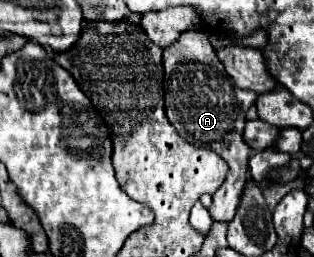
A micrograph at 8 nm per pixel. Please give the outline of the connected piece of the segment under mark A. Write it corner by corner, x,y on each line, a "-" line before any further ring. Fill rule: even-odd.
185,32
181,38
165,48
163,52
163,66
165,66
165,110
169,122
177,128
179,136
185,138
193,146
209,148
217,152
229,164
231,172
227,174
225,184
213,194
213,206
209,208
213,220
233,220
237,212
237,202
241,202
241,190
245,190
247,170
249,170
249,156
251,148
245,144
243,128
247,122
247,110
257,100
257,94
249,90
239,90
235,94
235,84
225,74
215,48
211,42
199,32

